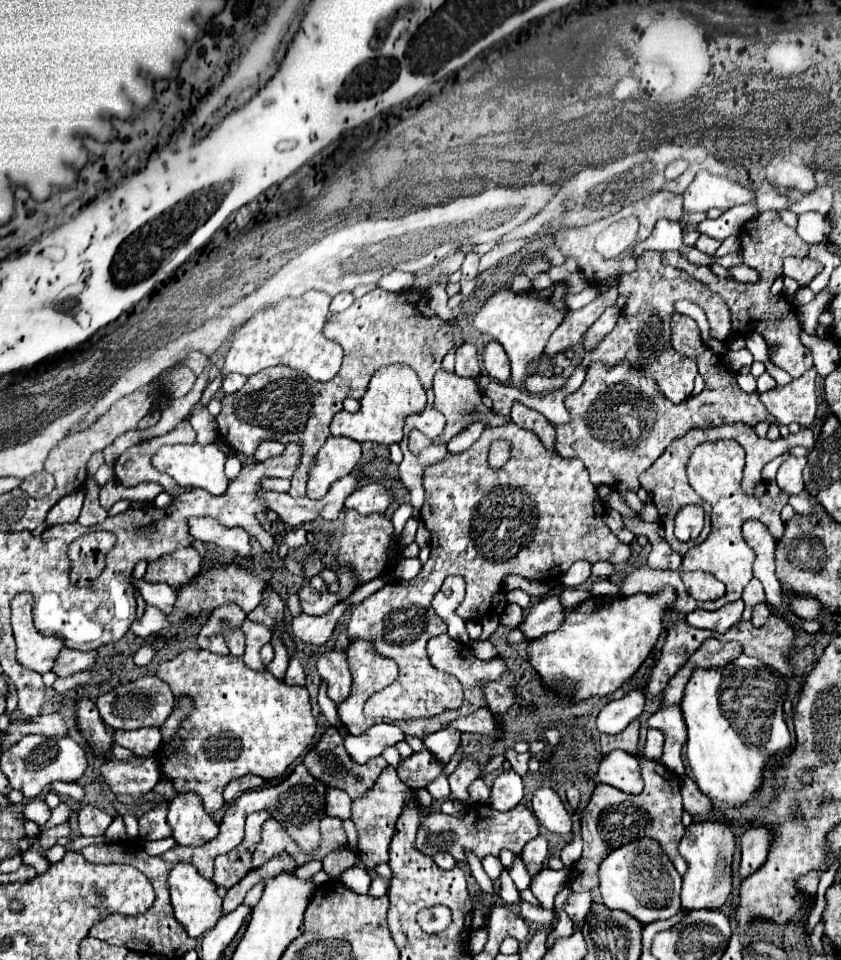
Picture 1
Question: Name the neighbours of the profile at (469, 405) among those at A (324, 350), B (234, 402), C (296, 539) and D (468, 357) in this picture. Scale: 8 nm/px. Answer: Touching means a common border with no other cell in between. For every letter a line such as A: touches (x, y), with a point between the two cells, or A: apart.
A: apart
B: touches (433, 377)
C: apart
D: touches (464, 376)

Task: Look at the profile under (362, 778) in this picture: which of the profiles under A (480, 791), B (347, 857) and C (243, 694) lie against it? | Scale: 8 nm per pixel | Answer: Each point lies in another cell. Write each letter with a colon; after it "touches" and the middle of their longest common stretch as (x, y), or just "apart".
A: apart
B: apart
C: touches (306, 751)

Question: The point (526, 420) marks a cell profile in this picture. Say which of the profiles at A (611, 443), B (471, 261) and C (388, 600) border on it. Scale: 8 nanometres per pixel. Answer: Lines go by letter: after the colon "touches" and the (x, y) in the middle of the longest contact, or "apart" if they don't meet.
A: touches (554, 438)
B: apart
C: touches (533, 433)

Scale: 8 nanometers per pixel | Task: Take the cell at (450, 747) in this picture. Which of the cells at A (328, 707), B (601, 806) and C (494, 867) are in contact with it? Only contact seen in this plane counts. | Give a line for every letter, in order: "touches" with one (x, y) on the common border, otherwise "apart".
A: apart
B: apart
C: apart

